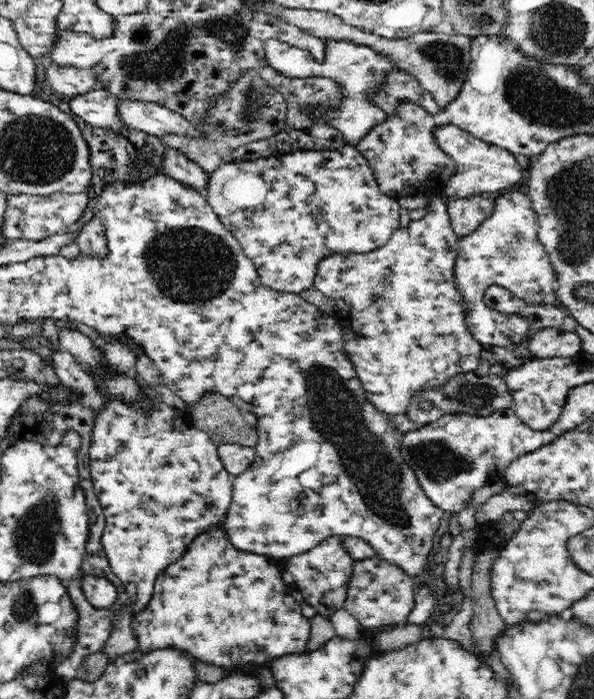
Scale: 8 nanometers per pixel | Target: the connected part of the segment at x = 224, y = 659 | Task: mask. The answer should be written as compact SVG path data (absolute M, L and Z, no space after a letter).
M220 527L218 530L210 531L206 535L200 535L198 539L189 546L189 550L182 556L180 560L173 562L167 566L162 573L160 573L154 580L152 592L150 592L150 600L146 602L144 608L138 608L130 616L131 632L135 637L136 652L148 656L152 652L160 652L166 650L174 650L176 652L184 652L194 662L206 664L214 667L220 667L226 671L234 668L242 668L246 665L253 668L260 666L270 666L277 662L277 660L284 659L286 656L310 656L310 640L312 640L312 618L307 618L302 614L299 602L290 593L290 585L286 584L282 579L282 573L274 564L274 560L266 557L265 555L257 555L254 553L241 553L238 549L234 548L228 537L226 536L225 529Z

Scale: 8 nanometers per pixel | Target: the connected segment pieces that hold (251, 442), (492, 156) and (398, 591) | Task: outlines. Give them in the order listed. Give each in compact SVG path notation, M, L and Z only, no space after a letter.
M208 395L197 405L189 406L190 422L208 433L217 444L239 444L252 447L258 444L257 425L250 425L238 407L220 395Z
M438 124L432 128L433 141L450 156L458 166L458 172L450 180L444 194L452 199L469 199L479 194L505 193L522 181L524 170L510 152L486 143L454 124Z
M376 556L355 562L352 580L344 609L363 626L369 634L388 632L410 624L410 615L417 606L414 582L406 571Z

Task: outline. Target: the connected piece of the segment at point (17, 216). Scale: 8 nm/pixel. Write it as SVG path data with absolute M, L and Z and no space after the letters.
M58 193L52 196L18 195L8 196L3 237L11 240L39 241L55 234L65 232L68 226L82 220L90 206L90 195L86 193Z

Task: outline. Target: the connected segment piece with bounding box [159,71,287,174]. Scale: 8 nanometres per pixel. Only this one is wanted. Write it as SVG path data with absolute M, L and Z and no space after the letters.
M246 71L245 75L233 84L232 94L222 99L213 108L209 126L200 128L205 134L204 140L186 138L180 135L164 135L159 140L167 149L175 149L186 159L208 174L214 173L223 164L233 162L231 150L236 145L248 145L250 142L278 136L283 130L287 117L287 102L256 71Z

